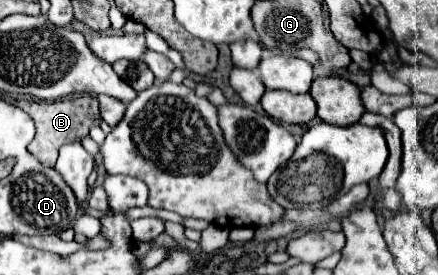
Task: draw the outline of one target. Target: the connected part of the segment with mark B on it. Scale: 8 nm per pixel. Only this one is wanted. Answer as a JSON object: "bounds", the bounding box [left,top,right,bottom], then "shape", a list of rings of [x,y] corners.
{"bounds":[26,95,98,167],"shape":[[[82,95],[82,97],[72,97],[72,99],[60,99],[60,101],[26,101],[26,113],[34,119],[36,123],[36,137],[28,145],[28,151],[38,157],[46,167],[54,167],[58,149],[64,143],[74,143],[76,139],[80,141],[84,135],[88,135],[88,129],[96,121],[90,119],[90,115],[98,115],[98,101],[92,95]]]}

